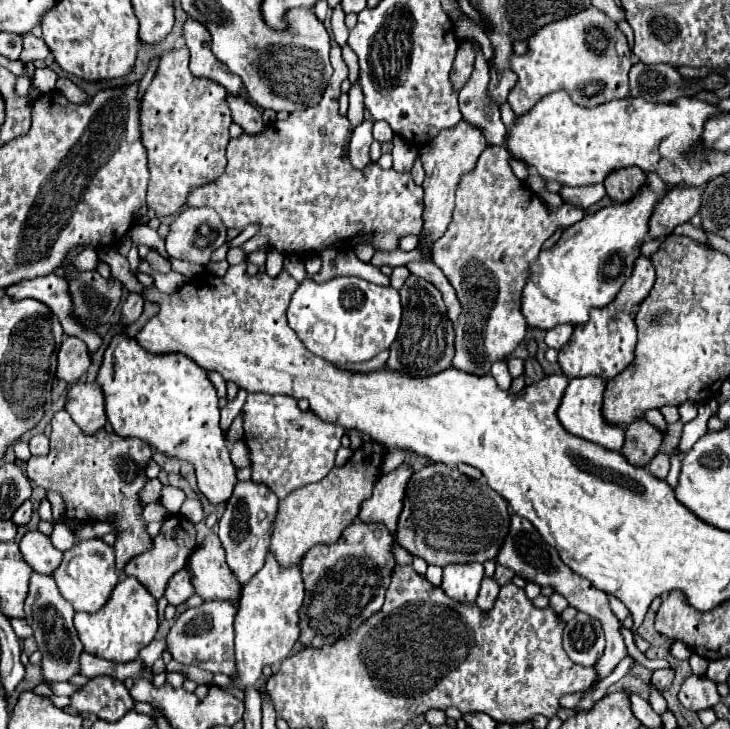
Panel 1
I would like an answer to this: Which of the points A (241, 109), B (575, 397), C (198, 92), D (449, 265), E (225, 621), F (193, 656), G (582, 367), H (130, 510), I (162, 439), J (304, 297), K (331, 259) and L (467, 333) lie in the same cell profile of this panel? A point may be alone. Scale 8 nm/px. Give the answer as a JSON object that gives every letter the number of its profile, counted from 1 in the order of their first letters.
{"A":1,"B":2,"C":3,"D":4,"E":5,"F":5,"G":6,"H":7,"I":8,"J":9,"K":10,"L":4}

